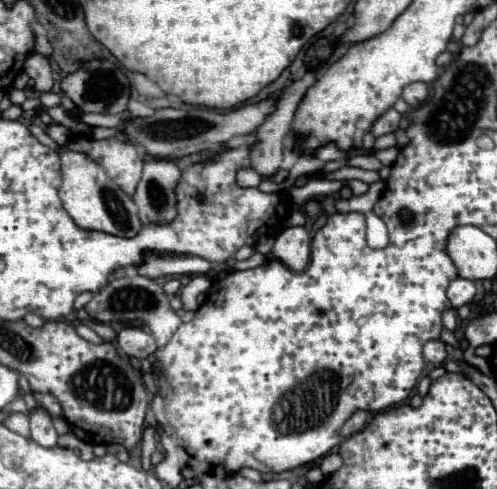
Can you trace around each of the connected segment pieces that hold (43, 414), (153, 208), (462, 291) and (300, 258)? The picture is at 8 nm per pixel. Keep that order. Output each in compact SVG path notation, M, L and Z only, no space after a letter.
M36 407L28 413L30 419L30 435L36 443L40 443L42 447L54 447L58 433L52 425L52 417L48 415L48 411L44 407Z
M152 159L144 163L140 183L134 193L138 215L144 225L166 225L176 219L176 185L180 181L180 167L172 159Z
M456 277L456 279L448 285L448 293L446 293L446 295L448 295L452 307L458 309L458 307L462 307L462 305L468 305L468 303L474 299L476 287L474 287L472 281L462 279L462 277Z
M304 227L284 229L272 247L272 255L294 271L302 271L310 261L310 235Z

